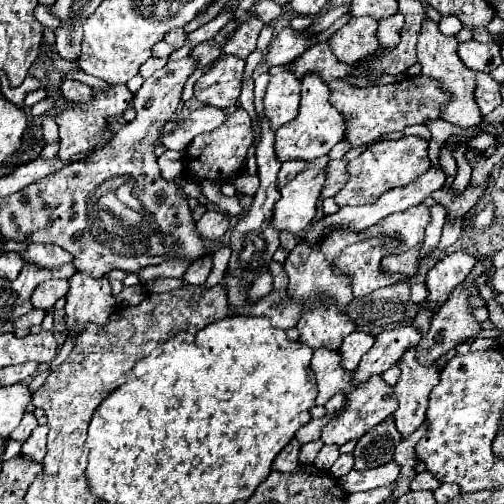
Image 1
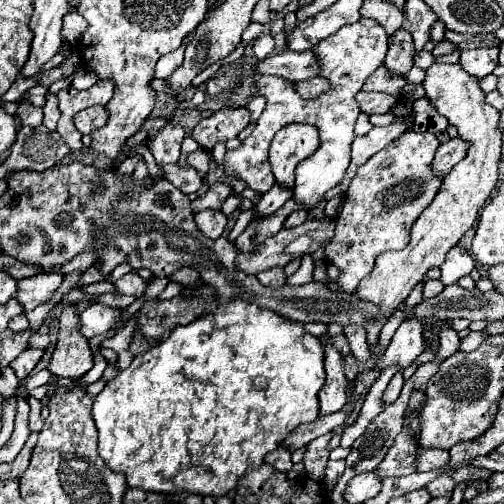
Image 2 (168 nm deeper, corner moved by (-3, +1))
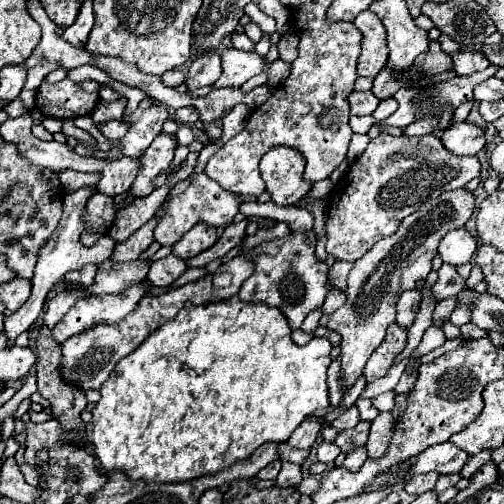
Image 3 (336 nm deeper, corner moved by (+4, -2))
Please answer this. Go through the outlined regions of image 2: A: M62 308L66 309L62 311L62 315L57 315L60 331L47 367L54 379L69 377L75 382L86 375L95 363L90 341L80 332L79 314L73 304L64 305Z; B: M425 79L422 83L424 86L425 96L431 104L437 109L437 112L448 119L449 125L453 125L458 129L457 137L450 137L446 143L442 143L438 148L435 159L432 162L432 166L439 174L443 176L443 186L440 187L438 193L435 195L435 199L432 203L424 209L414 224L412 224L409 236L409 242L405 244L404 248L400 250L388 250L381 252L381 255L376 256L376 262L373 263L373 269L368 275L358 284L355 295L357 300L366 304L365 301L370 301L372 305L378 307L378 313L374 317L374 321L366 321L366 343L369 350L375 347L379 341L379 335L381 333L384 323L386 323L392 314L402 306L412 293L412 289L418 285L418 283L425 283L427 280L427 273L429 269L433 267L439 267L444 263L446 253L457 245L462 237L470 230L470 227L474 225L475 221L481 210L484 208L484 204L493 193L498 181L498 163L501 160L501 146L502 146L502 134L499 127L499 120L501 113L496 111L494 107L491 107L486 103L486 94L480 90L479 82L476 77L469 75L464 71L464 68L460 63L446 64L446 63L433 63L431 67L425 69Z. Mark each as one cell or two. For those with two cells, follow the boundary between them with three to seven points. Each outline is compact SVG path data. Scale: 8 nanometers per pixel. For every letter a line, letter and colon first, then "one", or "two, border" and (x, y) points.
A: one
B: two, border (458, 136), (466, 139), (470, 145), (467, 153), (444, 177)

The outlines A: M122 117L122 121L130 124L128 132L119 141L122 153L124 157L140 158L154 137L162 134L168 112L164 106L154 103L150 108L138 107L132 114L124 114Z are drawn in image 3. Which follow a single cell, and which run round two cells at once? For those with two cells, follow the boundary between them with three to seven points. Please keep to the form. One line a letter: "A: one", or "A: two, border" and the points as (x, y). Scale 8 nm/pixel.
A: one

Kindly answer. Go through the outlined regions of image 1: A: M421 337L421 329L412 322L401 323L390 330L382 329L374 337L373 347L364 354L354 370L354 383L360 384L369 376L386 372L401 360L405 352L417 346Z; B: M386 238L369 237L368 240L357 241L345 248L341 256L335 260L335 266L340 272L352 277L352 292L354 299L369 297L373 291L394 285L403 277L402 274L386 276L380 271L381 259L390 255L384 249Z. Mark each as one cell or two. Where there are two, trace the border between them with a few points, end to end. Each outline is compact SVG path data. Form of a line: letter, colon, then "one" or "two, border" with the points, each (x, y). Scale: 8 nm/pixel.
A: one
B: one

